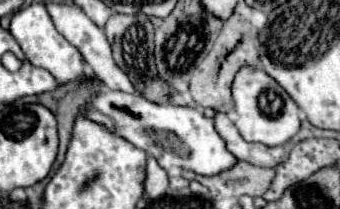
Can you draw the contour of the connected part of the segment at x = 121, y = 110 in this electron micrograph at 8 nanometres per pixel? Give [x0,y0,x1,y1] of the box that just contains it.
[86,89,238,177]

